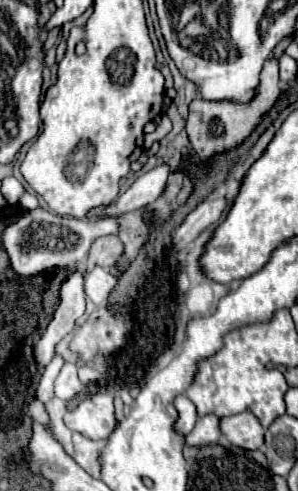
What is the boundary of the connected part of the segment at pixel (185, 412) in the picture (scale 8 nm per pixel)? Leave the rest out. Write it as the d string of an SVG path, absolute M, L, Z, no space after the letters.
M178 395L176 401L174 401L174 405L176 405L176 409L178 409L178 423L176 423L176 429L178 429L180 433L188 435L188 433L194 429L196 421L198 421L196 407L194 407L194 403L192 403L186 395Z

